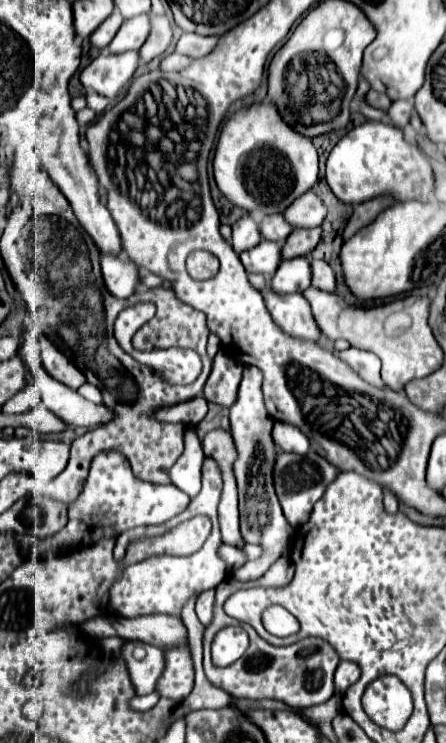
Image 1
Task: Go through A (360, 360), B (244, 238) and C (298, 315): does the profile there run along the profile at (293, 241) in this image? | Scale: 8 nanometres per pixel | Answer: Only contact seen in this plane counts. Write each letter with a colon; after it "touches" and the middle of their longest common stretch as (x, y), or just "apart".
A: apart
B: apart
C: apart

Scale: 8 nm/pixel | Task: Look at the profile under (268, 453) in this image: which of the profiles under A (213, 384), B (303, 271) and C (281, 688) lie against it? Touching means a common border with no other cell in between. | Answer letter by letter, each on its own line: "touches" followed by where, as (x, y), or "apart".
A: touches (238, 386)
B: apart
C: touches (260, 575)

